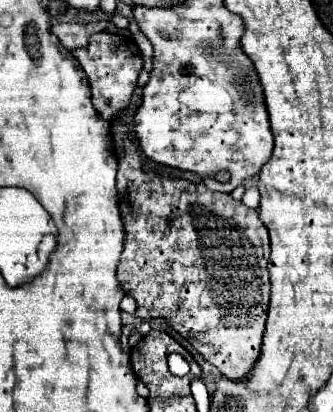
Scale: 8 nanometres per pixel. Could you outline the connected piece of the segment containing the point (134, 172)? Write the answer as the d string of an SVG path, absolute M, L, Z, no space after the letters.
M132 136L124 138L124 154L118 158L118 198L126 232L118 282L136 300L136 316L142 320L166 318L226 378L238 382L250 376L254 362L258 362L270 302L270 240L258 210L250 210L230 194L212 192L202 182L194 184L146 170Z

